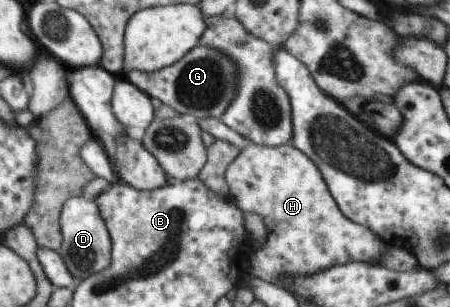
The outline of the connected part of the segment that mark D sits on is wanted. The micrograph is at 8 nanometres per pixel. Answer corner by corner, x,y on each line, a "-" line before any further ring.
82,196
68,198
59,214
59,227
63,241
57,252
72,277
83,280
84,277
98,274
111,265
111,238
106,222
92,201
84,201

